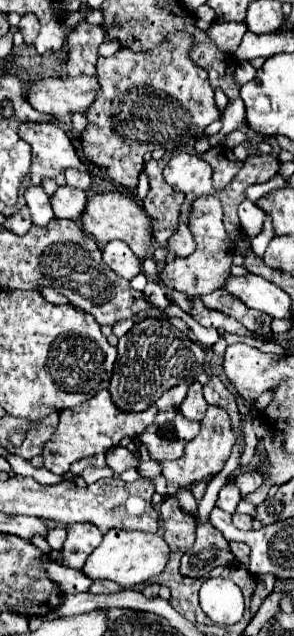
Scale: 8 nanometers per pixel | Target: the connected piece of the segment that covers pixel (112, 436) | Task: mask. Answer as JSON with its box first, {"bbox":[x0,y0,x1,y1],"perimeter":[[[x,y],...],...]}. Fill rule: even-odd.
{"bbox":[44,389,158,475],"perimeter":[[[104,389],[96,393],[92,399],[78,407],[68,407],[60,411],[60,423],[50,437],[50,441],[44,445],[44,467],[56,475],[62,475],[70,469],[70,465],[78,459],[92,457],[96,453],[106,453],[110,447],[116,447],[122,437],[138,437],[146,427],[150,427],[156,419],[158,407],[152,405],[146,411],[122,411],[112,401],[110,393]]]}

